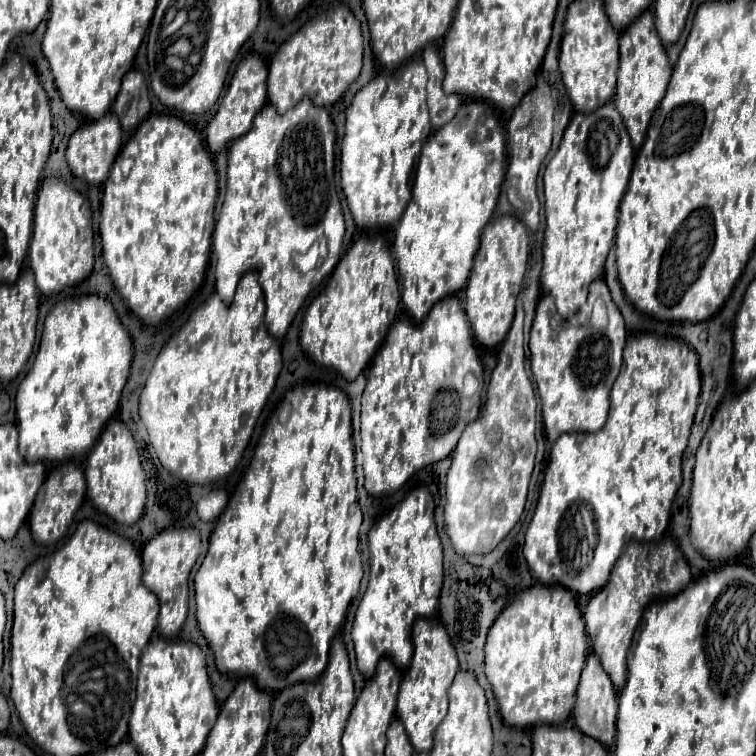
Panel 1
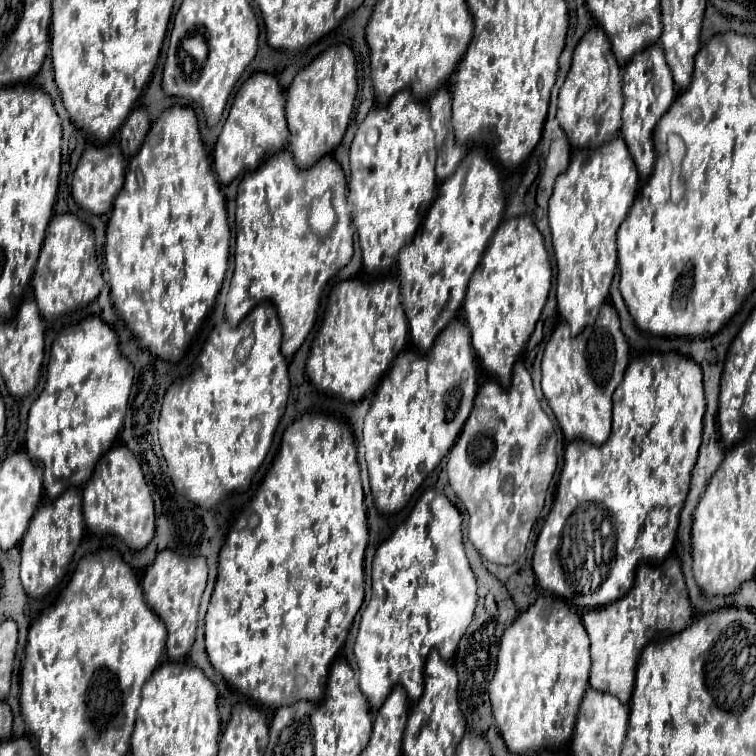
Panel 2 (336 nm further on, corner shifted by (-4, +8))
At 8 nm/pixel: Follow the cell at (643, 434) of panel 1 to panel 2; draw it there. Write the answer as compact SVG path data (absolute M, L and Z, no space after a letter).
M677 352L641 354L641 356L631 360L631 364L627 366L623 382L617 386L617 390L613 394L613 430L611 430L611 436L607 438L607 442L601 446L593 446L593 444L577 438L577 440L569 442L565 448L565 462L563 462L555 502L553 502L549 516L545 518L545 524L541 528L541 534L539 534L537 544L535 544L535 554L533 554L533 572L535 572L543 590L547 590L559 598L569 600L573 606L577 604L577 608L597 608L603 604L611 604L611 600L617 600L619 596L623 596L623 592L627 592L627 588L631 588L633 578L635 578L635 568L643 560L651 560L651 562L665 560L665 556L673 548L675 532L679 526L679 512L681 512L683 500L687 498L687 492L689 492L691 468L695 466L695 456L697 456L699 444L701 444L703 414L705 414L703 370L699 368L699 364L695 364L695 360L681 356Z

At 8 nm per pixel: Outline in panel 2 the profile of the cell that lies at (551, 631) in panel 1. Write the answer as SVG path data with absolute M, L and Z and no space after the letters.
M539 596L533 606L529 606L515 618L515 622L503 632L497 656L497 670L489 684L493 718L499 728L499 734L503 736L511 752L523 754L541 752L547 748L555 750L571 738L577 720L577 710L589 684L589 668L591 654L587 632L579 614L571 610L563 598Z

